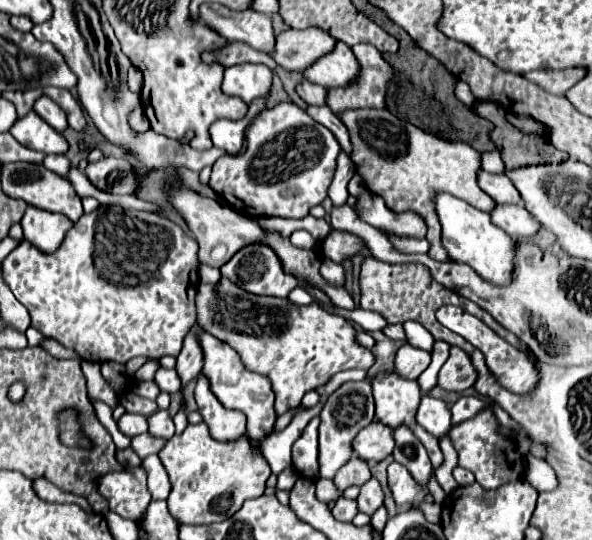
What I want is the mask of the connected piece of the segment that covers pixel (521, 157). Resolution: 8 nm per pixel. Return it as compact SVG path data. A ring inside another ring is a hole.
M477 102L473 110L495 124L491 132L491 140L499 148L507 170L553 162L553 144L545 138L527 136L521 130L517 130L513 124L505 120L505 110L499 104Z

